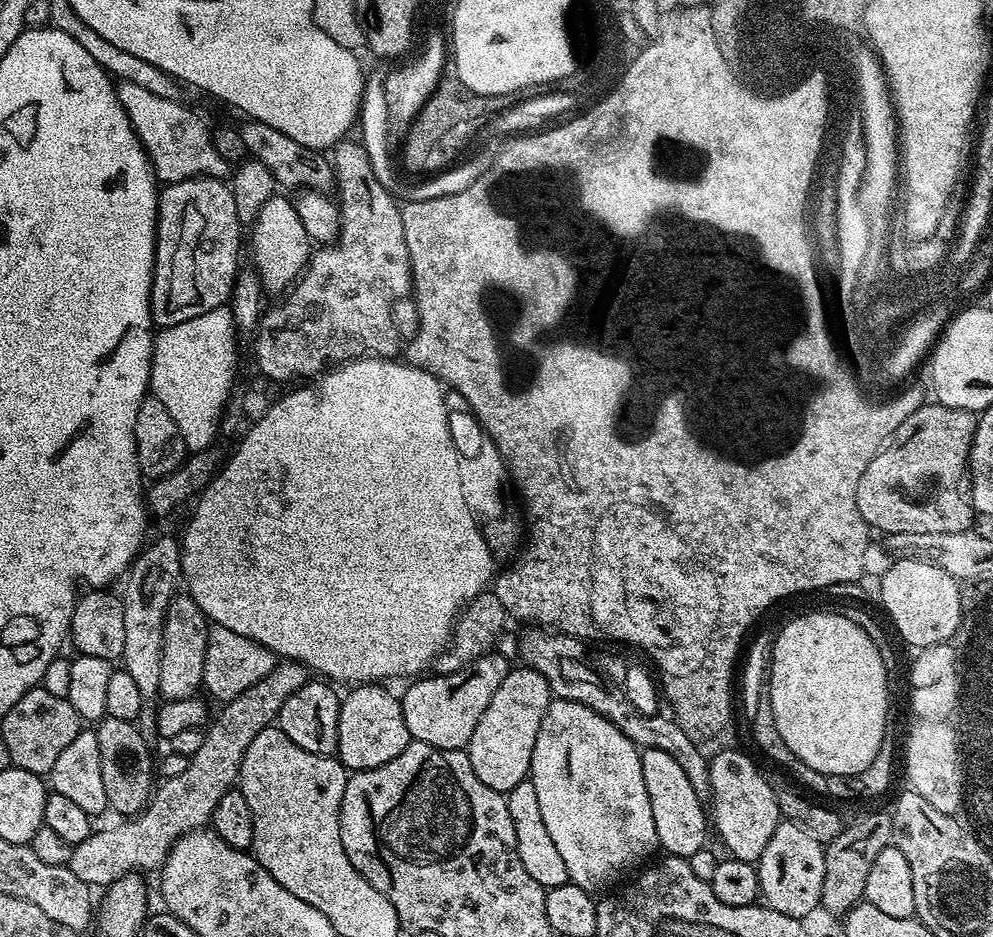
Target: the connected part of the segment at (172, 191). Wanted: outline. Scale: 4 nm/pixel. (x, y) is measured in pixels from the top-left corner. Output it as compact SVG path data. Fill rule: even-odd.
M196 177L165 185L157 197L155 270L152 271L151 312L153 323L169 328L210 310L223 307L232 296L233 282L240 269L240 231L231 187L217 177Z

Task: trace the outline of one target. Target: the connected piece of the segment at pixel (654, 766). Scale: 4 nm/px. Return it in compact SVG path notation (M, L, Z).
M645 748L641 751L642 782L646 782L646 794L650 798L650 814L654 814L654 830L658 830L659 847L667 855L685 858L698 854L709 843L710 816L706 811L705 801L694 794L694 786L690 786L690 778L686 778L686 770L674 762L666 750Z

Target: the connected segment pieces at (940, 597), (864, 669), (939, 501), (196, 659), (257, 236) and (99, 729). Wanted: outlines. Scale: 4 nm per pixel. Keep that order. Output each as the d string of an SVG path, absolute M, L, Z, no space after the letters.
M897 559L884 576L879 577L878 584L880 584L880 600L884 603L884 608L888 611L888 616L892 619L897 634L906 643L913 644L913 649L923 650L935 644L942 644L951 641L957 635L956 624L960 616L956 603L960 597L960 589L956 585L955 578L946 574L946 570L925 560Z
M839 611L836 612L808 612L805 616L796 616L784 629L775 633L775 640L772 646L772 657L770 671L768 674L768 693L770 694L770 706L774 710L774 726L778 726L778 734L790 746L793 757L804 763L807 770L818 770L821 777L830 775L856 775L859 771L870 766L874 756L878 754L882 746L883 734L890 726L888 720L888 668L884 665L884 656L881 645L875 644L867 636L866 630L862 630L850 618Z
M925 402L914 410L914 414L910 414L910 418L897 423L896 433L881 447L880 453L872 457L870 466L864 468L864 473L856 481L858 510L869 529L876 531L877 528L881 534L950 534L972 527L974 509L966 495L966 469L977 419L977 413L974 412L947 408L939 402Z
M177 594L173 596L170 606L168 607L168 613L164 619L164 645L162 646L162 676L160 678L160 696L164 700L181 700L182 698L190 698L197 695L201 691L203 682L203 663L206 657L207 636L210 629L209 621L206 619L203 612L200 611L200 605L197 601L193 600L191 595Z
M283 195L270 197L266 206L262 206L260 219L250 228L253 260L251 263L260 276L265 293L268 294L280 294L291 288L300 273L308 267L310 255L310 239L305 227L302 226L302 218L298 216L295 203L291 199L288 201Z
M105 715L94 728L98 740L98 758L102 762L102 786L106 789L106 802L109 809L114 813L121 812L121 817L131 818L144 811L144 807L154 791L152 784L152 772L154 776L154 758L148 754L149 743L144 741L139 727L131 720L122 718L110 718Z

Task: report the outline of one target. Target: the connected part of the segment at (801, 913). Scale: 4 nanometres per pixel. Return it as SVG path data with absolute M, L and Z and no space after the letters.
M782 822L766 842L766 850L762 850L756 864L756 873L760 879L760 894L763 903L769 908L778 910L778 914L786 914L797 918L805 918L815 908L821 907L822 878L826 878L825 845L819 844L802 826Z

